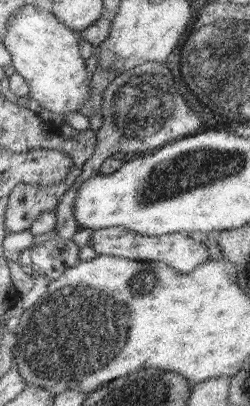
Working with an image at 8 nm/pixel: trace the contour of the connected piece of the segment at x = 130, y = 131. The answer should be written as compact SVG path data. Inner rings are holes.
M156 62L142 63L138 66L120 73L106 87L102 102L101 114L104 121L95 134L95 149L90 158L83 164L82 176L66 190L64 198L55 210L57 224L56 237L72 239L79 232L80 227L74 217L74 208L79 189L88 178L99 174L103 162L115 152L127 154L151 153L162 146L186 136L193 136L202 130L202 120L196 111L192 112L188 102L176 92L170 90L172 72L166 64Z

